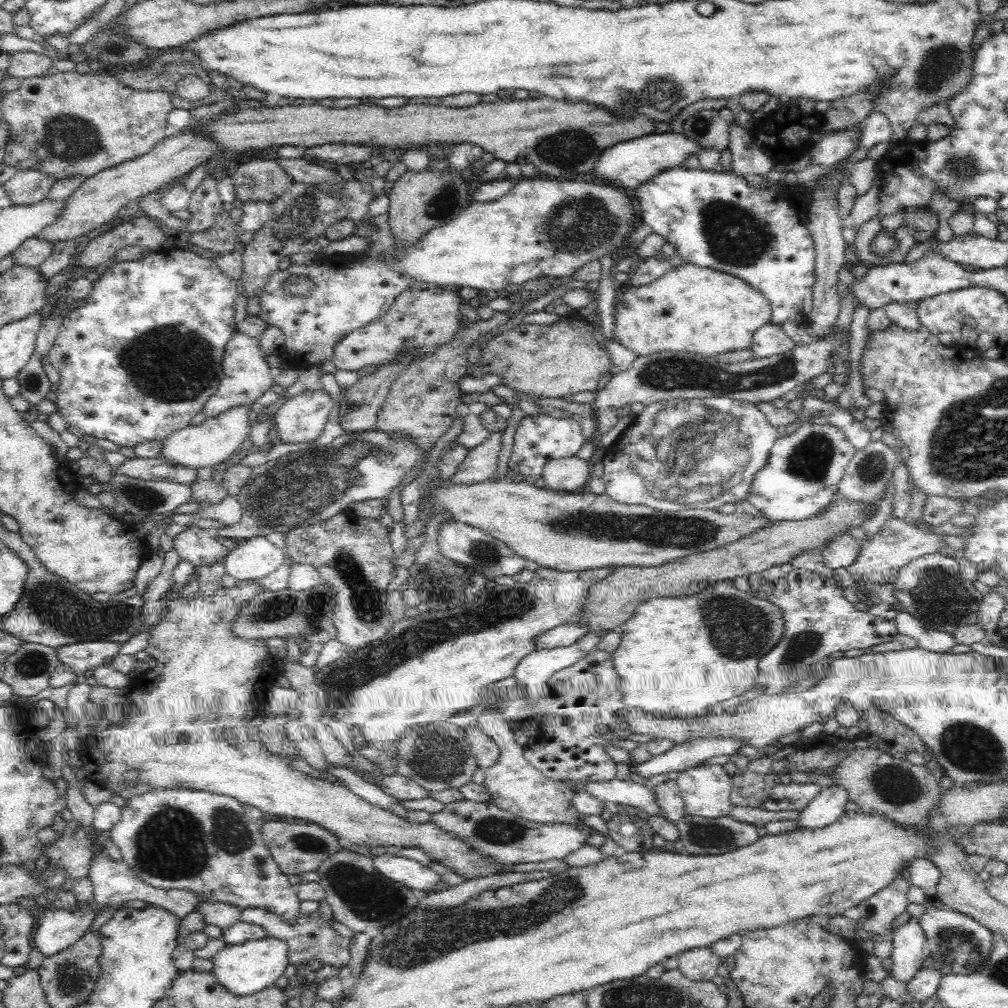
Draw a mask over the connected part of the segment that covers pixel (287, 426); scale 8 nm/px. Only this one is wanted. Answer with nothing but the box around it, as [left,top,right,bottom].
[275,388,333,444]

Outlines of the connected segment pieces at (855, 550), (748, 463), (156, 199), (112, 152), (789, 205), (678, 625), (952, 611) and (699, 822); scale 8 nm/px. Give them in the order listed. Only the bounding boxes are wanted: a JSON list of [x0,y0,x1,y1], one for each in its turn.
[[821,533,861,570],[603,397,780,512],[138,176,186,231],[1,68,173,178],[636,158,849,327],[612,581,784,719],[892,553,984,635],[675,814,759,855]]

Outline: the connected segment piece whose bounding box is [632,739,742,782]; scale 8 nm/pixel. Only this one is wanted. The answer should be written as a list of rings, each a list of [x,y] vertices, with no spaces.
[[[696,739],[674,745],[664,754],[650,757],[647,761],[632,765],[633,771],[644,779],[666,774],[675,776],[679,772],[722,754],[736,754],[742,746],[738,739]]]

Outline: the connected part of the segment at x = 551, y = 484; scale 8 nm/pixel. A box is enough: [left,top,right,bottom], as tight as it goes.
[541,455,592,493]

